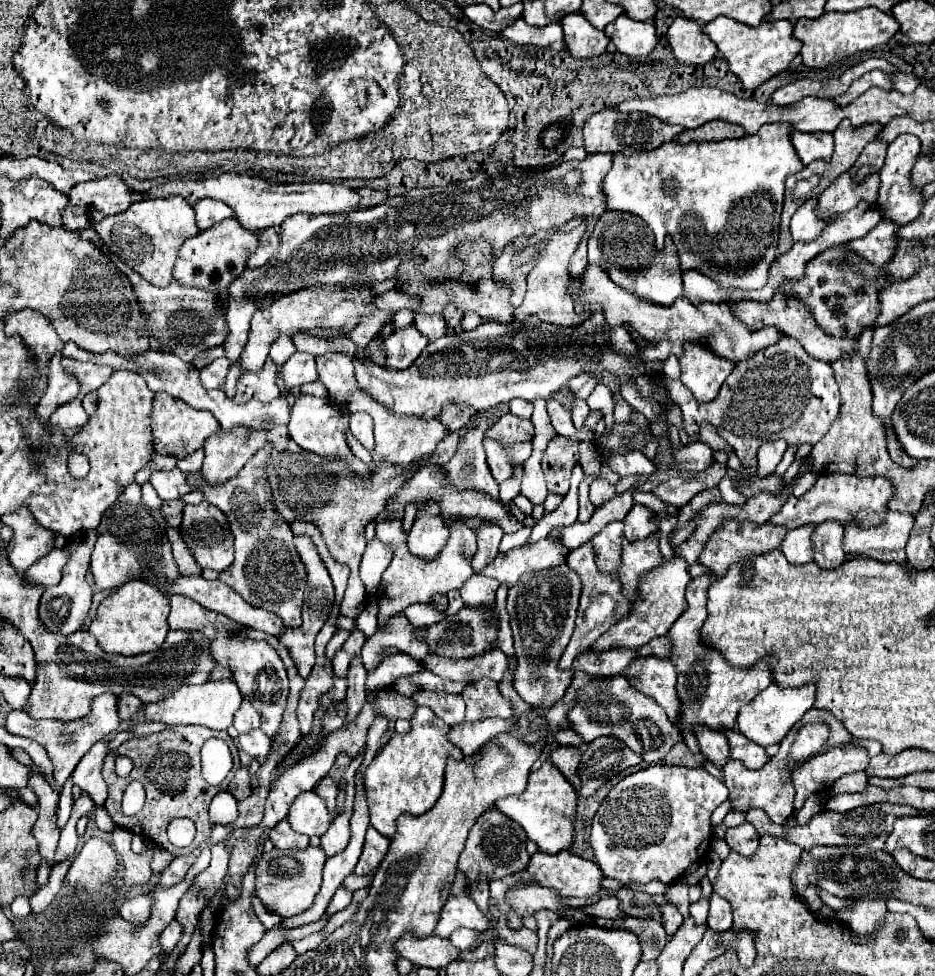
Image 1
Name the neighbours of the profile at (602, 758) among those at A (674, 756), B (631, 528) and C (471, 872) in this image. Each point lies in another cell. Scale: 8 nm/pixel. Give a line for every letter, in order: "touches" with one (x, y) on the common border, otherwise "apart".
A: apart
B: apart
C: apart

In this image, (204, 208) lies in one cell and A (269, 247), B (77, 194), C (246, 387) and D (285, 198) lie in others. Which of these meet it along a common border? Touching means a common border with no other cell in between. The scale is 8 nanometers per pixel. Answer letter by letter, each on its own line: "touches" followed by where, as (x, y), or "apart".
A: apart
B: apart
C: apart
D: touches (217, 200)

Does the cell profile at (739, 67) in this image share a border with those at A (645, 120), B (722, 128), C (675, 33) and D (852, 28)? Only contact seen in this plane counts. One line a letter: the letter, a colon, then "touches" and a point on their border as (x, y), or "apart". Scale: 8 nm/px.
A: apart
B: apart
C: touches (710, 39)
D: touches (797, 38)

